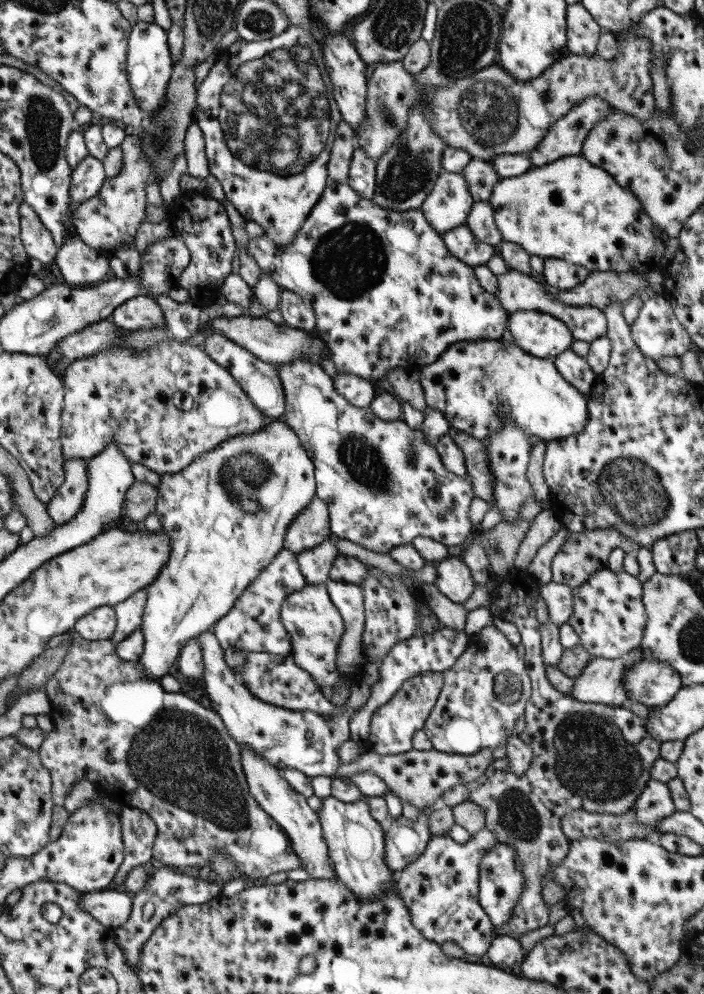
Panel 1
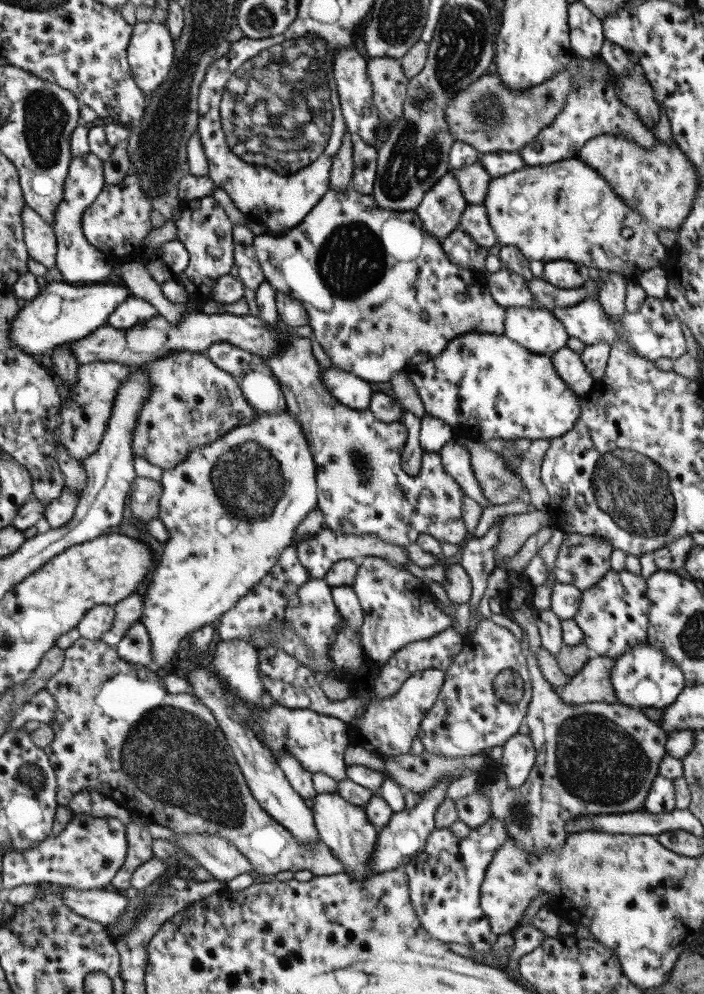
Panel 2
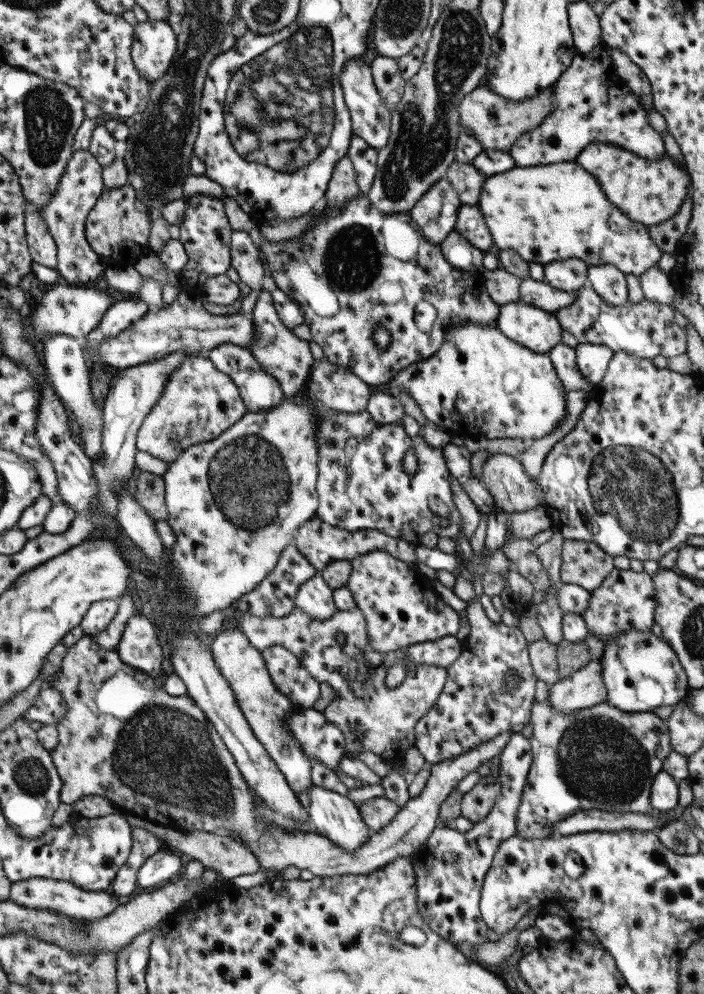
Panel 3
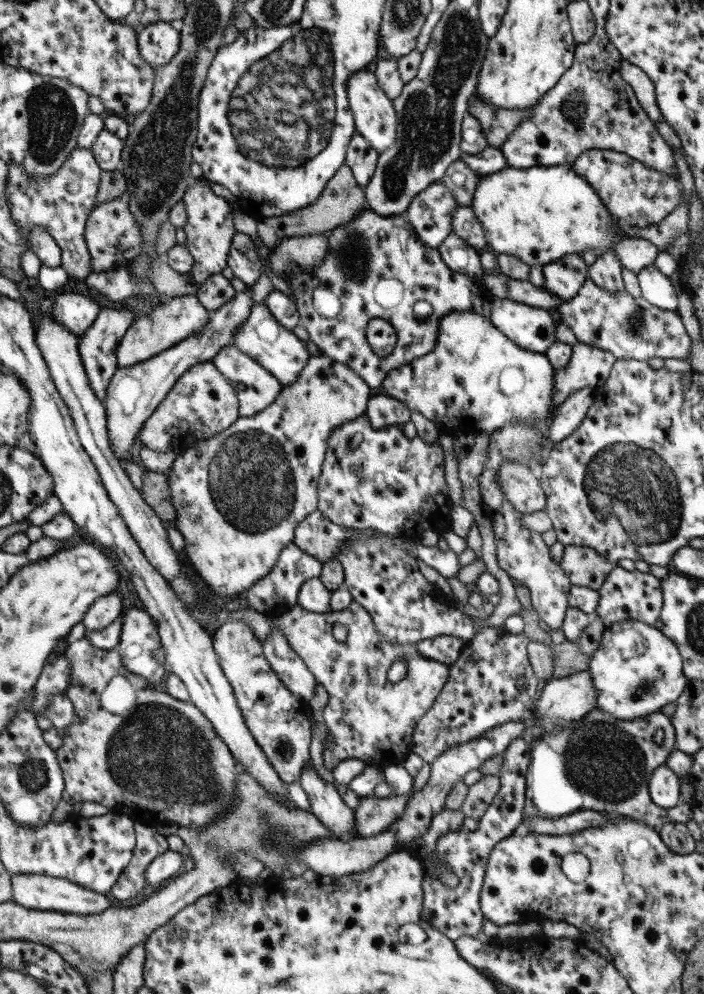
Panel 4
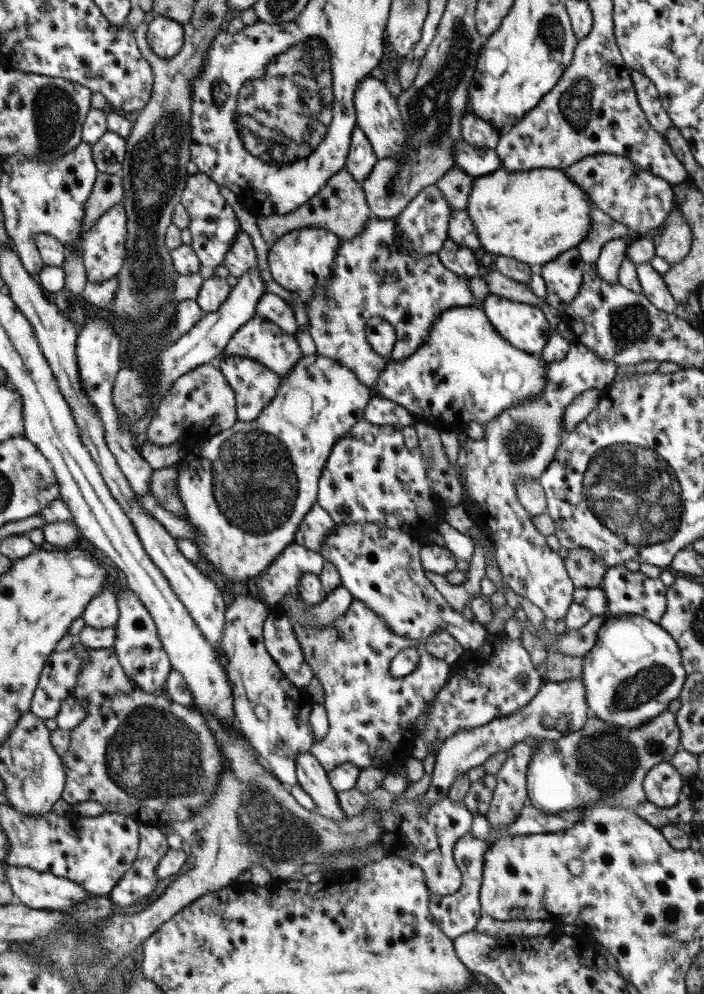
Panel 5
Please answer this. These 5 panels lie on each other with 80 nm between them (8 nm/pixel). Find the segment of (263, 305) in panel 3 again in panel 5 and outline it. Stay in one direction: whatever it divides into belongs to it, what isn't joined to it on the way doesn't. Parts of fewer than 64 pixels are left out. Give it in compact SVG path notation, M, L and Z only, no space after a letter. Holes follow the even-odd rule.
M254 313L243 326L240 326L235 331L235 334L231 336L230 341L224 346L222 352L212 361L212 363L215 365L215 362L219 362L223 357L231 355L247 357L260 362L263 366L266 366L269 371L277 374L280 378L283 378L291 371L293 365L303 356L298 343L298 337L284 333L272 322L266 321L257 313Z

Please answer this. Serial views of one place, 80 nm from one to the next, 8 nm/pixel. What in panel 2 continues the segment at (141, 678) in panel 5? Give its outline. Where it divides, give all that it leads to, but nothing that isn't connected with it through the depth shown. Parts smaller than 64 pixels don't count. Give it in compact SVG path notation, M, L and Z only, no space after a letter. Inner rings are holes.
M140 620L127 629L123 638L113 648L117 657L123 661L144 667L151 665L151 639Z

